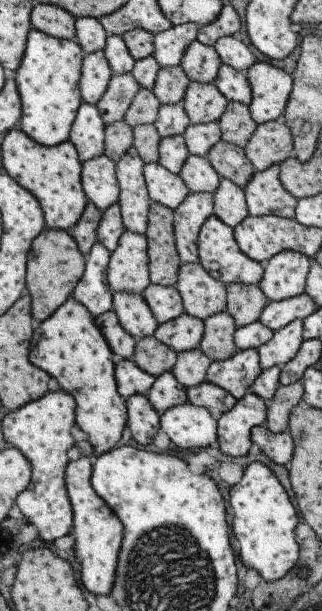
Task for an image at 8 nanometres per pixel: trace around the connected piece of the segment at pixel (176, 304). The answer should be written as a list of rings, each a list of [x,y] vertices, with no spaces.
[[[151,284],[142,293],[157,323],[164,324],[185,314],[180,293],[174,286]]]

